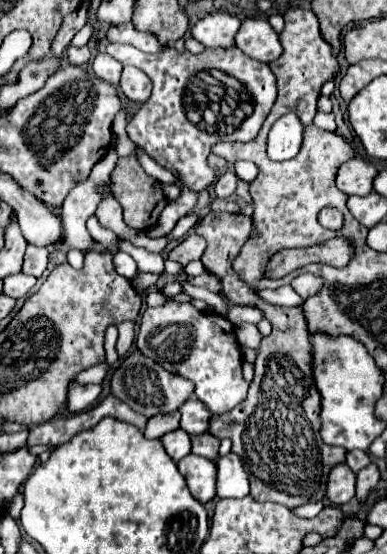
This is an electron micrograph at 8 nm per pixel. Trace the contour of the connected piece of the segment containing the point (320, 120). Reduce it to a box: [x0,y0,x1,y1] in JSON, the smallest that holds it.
[313,112,337,130]

